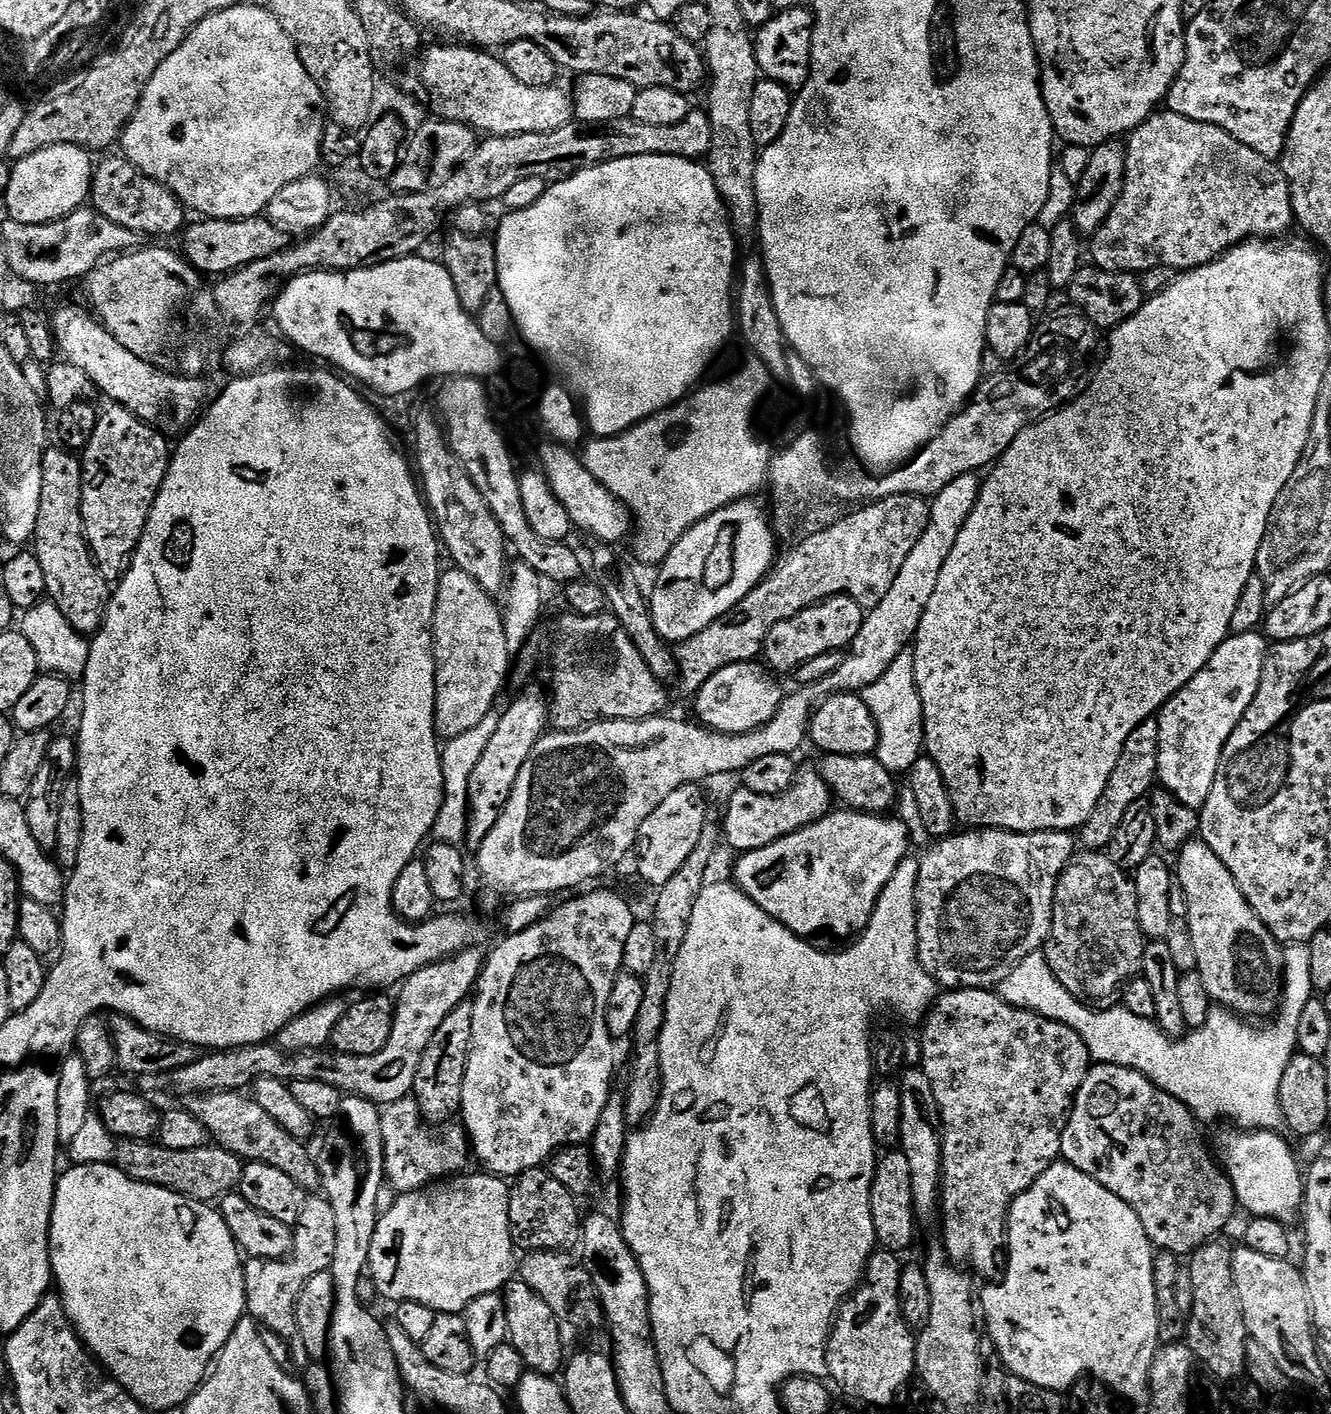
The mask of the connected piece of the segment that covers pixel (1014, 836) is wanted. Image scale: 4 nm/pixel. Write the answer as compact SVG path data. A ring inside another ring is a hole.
M981 828L962 832L937 839L933 843L936 845L925 856L919 857L920 869L918 870L918 886L916 887L918 958L925 970L936 979L937 985L943 986L945 989L986 988L992 990L1008 977L1009 970L1015 964L1030 954L1041 951L1047 945L1048 935L1052 929L1052 911L1054 910L1056 887L1060 881L1062 870L1077 851L1078 840L1072 832L1007 832L1001 828Z

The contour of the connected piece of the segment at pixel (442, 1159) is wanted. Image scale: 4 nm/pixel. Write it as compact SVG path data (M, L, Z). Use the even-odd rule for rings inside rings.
M412 1096L383 1105L380 1121L384 1143L384 1174L393 1193L417 1191L435 1184L441 1178L454 1177L469 1167L468 1159L473 1159L472 1145L468 1143L468 1131L463 1123L449 1122L443 1126L429 1124Z

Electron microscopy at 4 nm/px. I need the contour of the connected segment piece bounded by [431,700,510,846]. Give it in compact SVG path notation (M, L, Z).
M506 700L496 701L491 707L490 713L470 730L466 738L449 740L443 745L440 761L442 762L442 782L444 783L444 797L442 798L442 810L438 810L438 818L432 827L431 839L442 843L450 843L457 846L465 843L468 835L468 795L470 794L470 774L474 774L474 766L482 758L486 750L486 742L490 742L491 735L499 721L509 709L510 702Z

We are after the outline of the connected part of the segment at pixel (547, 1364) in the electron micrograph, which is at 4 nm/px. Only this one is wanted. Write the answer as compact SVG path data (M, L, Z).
M516 1278L502 1292L507 1314L508 1342L522 1355L525 1367L544 1376L557 1375L565 1365L562 1325L546 1302L534 1294L523 1280Z

